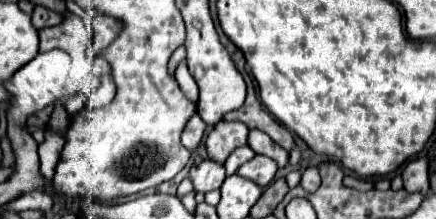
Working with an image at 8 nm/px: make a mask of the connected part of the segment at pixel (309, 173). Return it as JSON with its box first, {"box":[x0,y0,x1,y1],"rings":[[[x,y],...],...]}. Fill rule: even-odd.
{"box":[300,167,320,193],"rings":[[[316,167],[306,169],[306,171],[302,173],[302,181],[300,181],[300,185],[302,185],[304,191],[308,191],[308,193],[316,191],[316,189],[320,187],[320,175],[318,175],[318,169],[316,169]]]}

